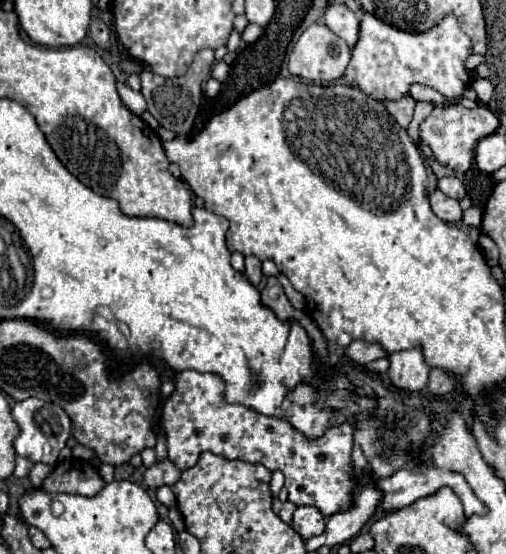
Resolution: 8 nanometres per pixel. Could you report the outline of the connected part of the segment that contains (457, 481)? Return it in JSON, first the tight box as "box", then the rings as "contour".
{"box":[376,465,488,517],"contour":[[[428,465],[426,471],[420,471],[420,469],[400,469],[394,475],[386,477],[386,479],[380,479],[376,483],[376,487],[378,487],[378,491],[382,491],[380,505],[382,505],[384,511],[398,511],[402,507],[410,507],[410,503],[418,501],[420,497],[430,497],[430,495],[438,493],[440,487],[450,487],[460,497],[460,501],[464,505],[466,517],[470,517],[470,515],[486,515],[488,513],[488,507],[474,495],[474,491],[470,489],[470,485],[466,483],[466,479],[464,479],[462,473],[444,471],[444,469],[432,467],[432,465]]]}

